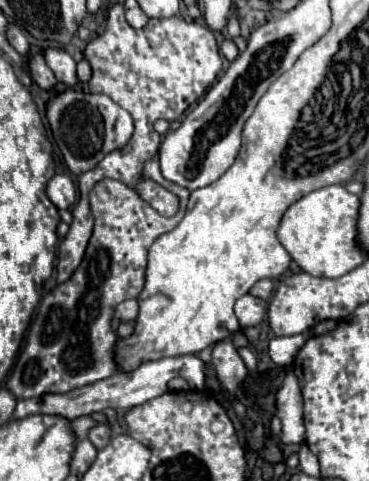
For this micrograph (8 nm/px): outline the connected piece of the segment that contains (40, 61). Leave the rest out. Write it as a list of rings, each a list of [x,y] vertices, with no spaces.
[[[33,55],[33,57],[29,59],[29,71],[31,71],[31,79],[33,79],[41,89],[45,89],[45,91],[55,89],[57,79],[55,79],[53,71],[47,67],[43,55]]]

